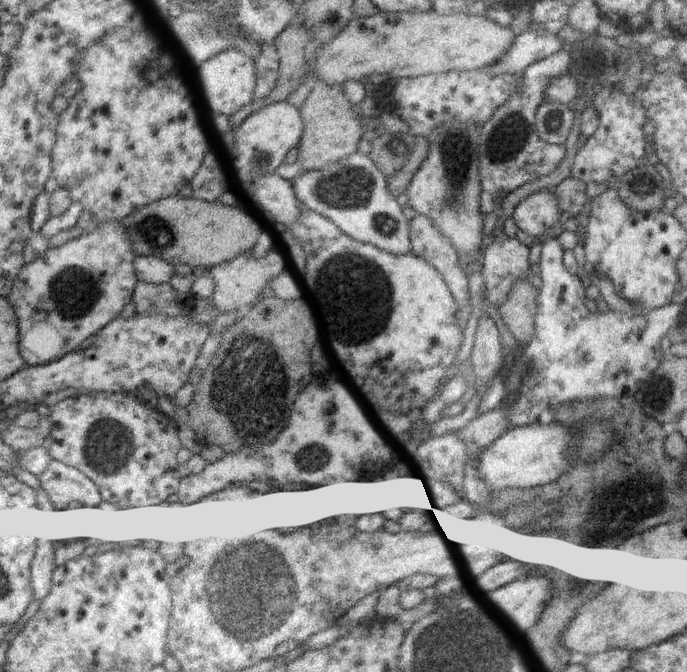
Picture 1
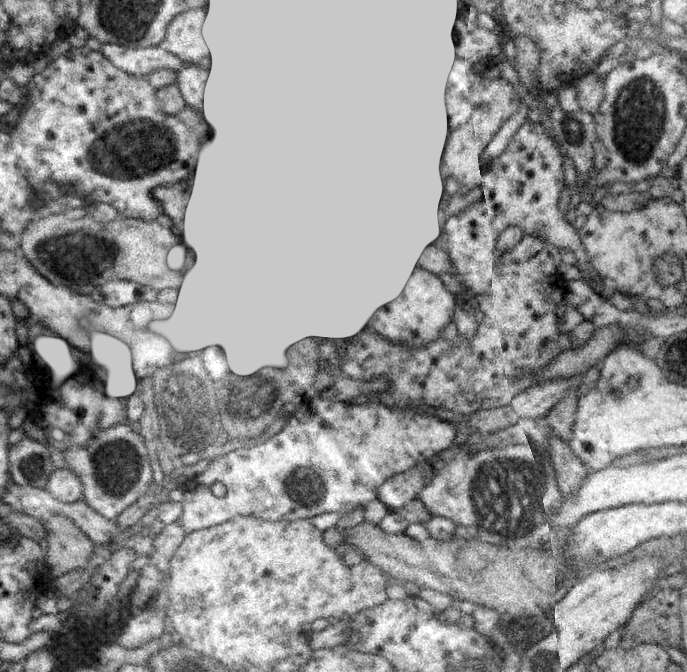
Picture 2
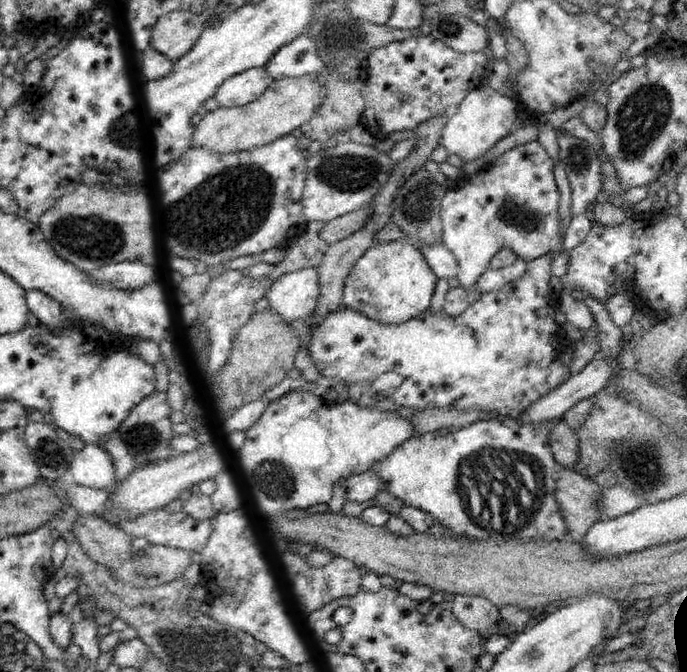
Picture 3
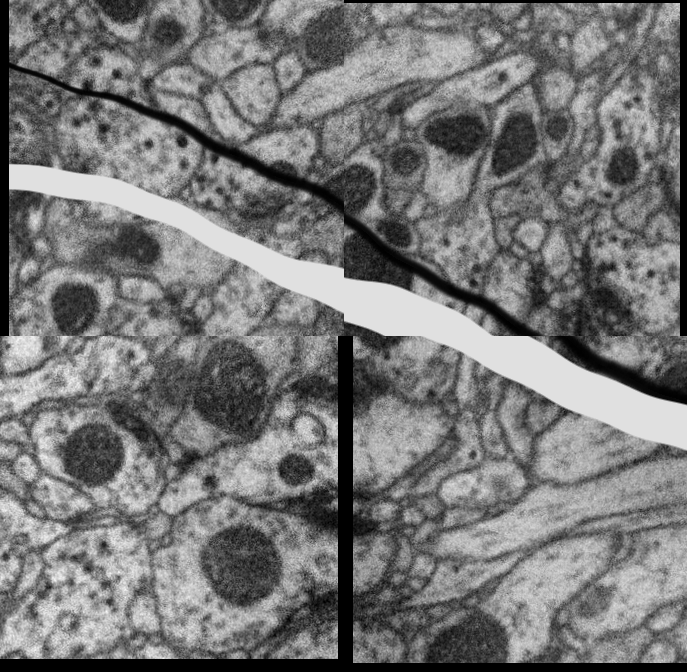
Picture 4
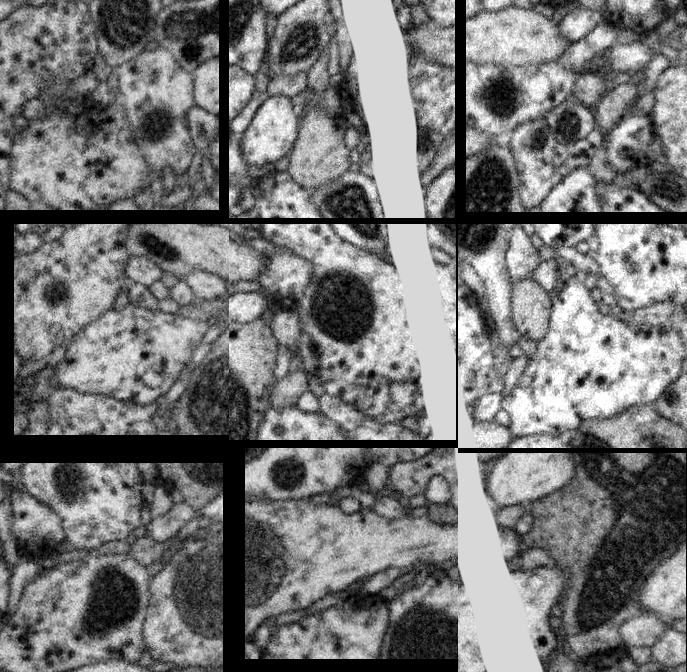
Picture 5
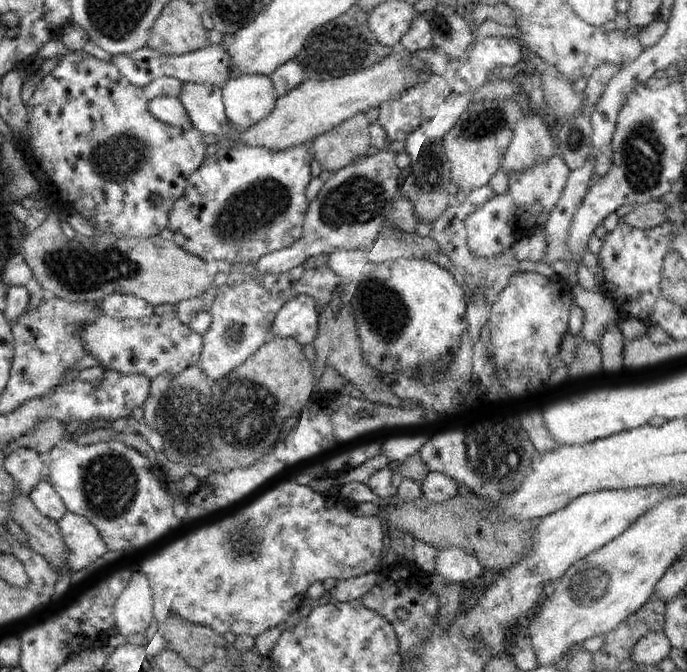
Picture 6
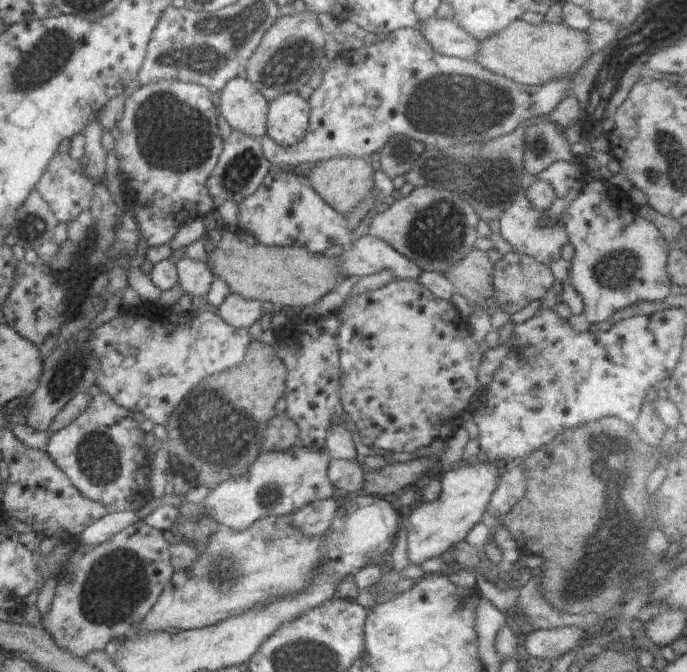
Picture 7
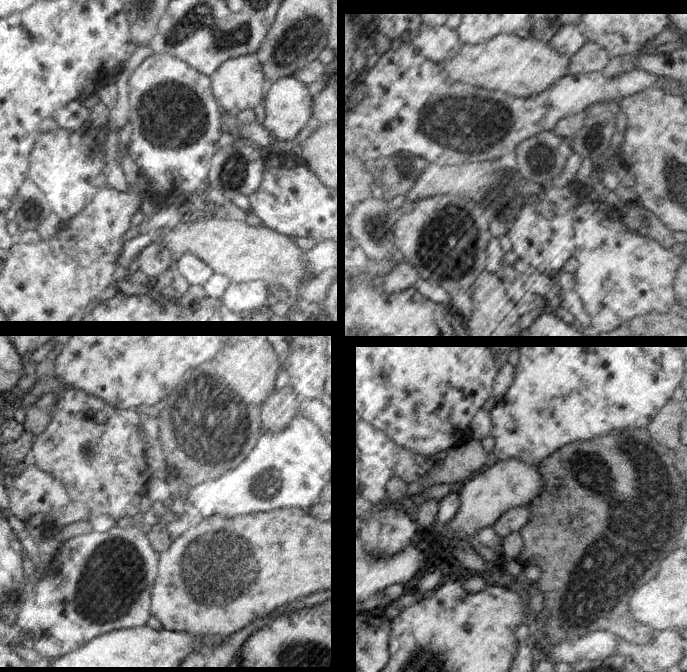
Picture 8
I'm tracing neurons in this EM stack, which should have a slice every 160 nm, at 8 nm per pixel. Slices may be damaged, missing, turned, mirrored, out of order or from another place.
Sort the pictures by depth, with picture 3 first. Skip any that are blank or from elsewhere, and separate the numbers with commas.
3, 2, 6, 4, 1, 5, 8, 7

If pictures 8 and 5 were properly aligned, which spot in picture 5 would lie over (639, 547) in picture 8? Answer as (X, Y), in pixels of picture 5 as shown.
(653, 536)

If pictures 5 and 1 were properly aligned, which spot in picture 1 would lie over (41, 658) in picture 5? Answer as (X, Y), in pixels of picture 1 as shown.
(69, 652)

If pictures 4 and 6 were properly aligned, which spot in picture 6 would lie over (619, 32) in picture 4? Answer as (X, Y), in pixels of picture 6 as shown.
(632, 45)

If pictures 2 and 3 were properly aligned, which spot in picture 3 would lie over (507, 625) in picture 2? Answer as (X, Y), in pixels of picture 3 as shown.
(492, 617)

